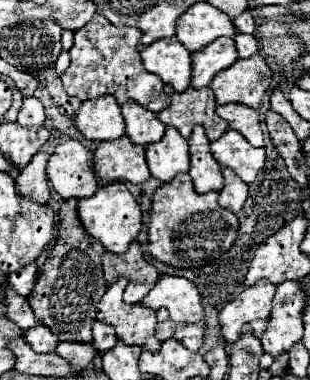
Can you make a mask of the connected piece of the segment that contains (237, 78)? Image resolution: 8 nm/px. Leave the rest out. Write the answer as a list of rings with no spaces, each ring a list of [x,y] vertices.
[[[256,54],[252,58],[236,60],[232,68],[226,68],[212,80],[210,88],[218,104],[240,102],[258,108],[268,92],[270,82],[272,82],[270,66],[266,64],[262,54]]]

